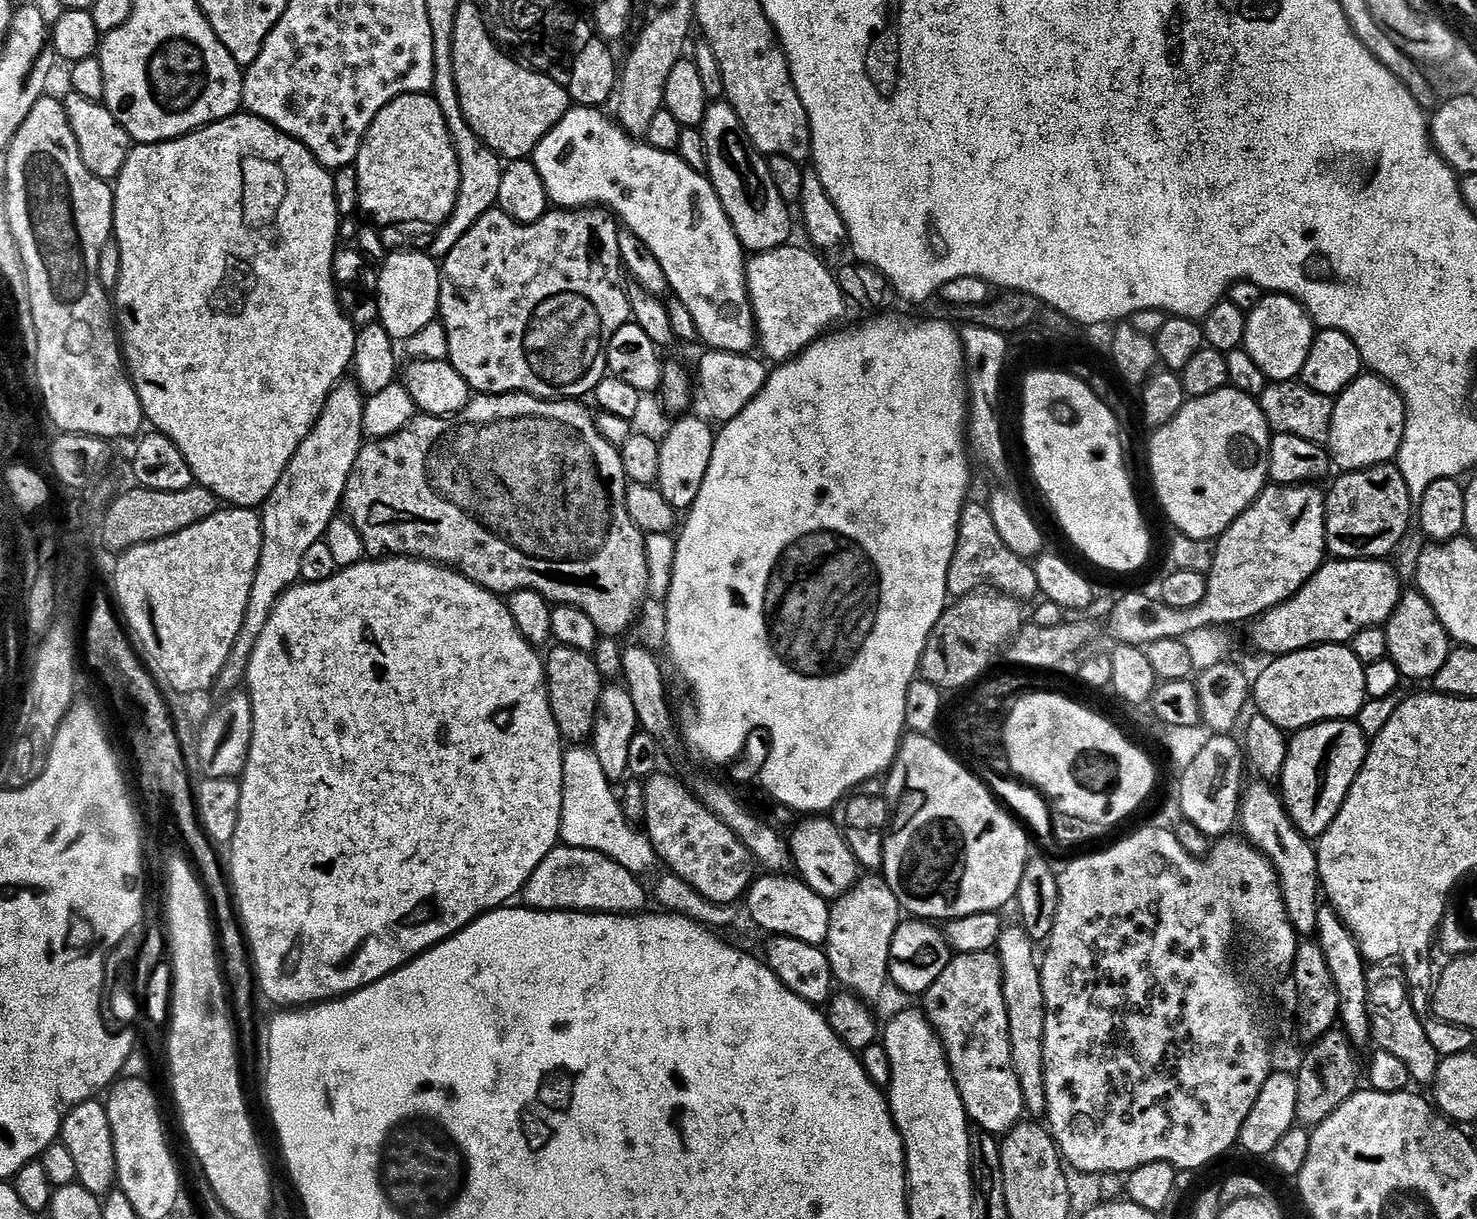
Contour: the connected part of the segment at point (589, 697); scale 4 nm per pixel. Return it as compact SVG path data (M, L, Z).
M553 645L548 656L545 655L545 677L548 686L548 701L555 722L559 726L561 735L572 744L580 744L591 737L591 730L595 727L596 712L599 708L600 696L604 689L604 682L597 664L589 653L570 648L564 645Z

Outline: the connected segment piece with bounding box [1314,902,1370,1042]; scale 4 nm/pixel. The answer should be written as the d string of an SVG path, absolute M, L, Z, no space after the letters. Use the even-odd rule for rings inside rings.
M1327 902L1321 903L1318 910L1314 940L1318 945L1319 955L1326 962L1326 966L1334 978L1334 988L1338 990L1338 998L1340 999L1338 1020L1343 1031L1347 1032L1349 1040L1353 1042L1364 1039L1367 1041L1370 1036L1370 1029L1368 1027L1368 972L1366 971L1366 961L1352 936L1351 930L1342 922L1342 918L1337 914L1336 909Z

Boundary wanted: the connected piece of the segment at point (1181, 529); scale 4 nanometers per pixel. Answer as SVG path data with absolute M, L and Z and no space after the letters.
M1229 386L1218 390L1214 394L1193 396L1185 399L1182 410L1178 410L1176 417L1170 422L1166 422L1161 428L1155 429L1151 433L1151 436L1152 441L1148 444L1148 468L1152 471L1152 488L1156 491L1156 500L1160 503L1161 510L1168 515L1169 522L1176 527L1175 531L1181 536L1189 536L1192 541L1215 541L1265 491L1264 484L1266 485L1266 481L1268 480L1268 442L1270 439L1270 429L1255 396L1247 396L1245 392L1239 392L1237 388Z

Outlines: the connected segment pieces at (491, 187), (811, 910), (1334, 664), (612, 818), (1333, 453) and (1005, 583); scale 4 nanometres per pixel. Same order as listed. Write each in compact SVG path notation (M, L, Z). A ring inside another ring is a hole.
M443 30L437 31L434 42L434 66L436 67L434 70L434 95L438 106L442 106L442 114L448 119L452 144L456 148L456 157L460 163L460 193L451 216L437 231L441 232L437 234L432 248L430 247L431 255L436 258L447 256L450 249L462 238L462 234L466 234L466 230L470 230L470 226L474 226L474 222L478 222L478 218L482 218L482 214L497 207L500 198L500 173L502 171L501 157L476 137L474 130L462 116L462 106L456 89L456 75L452 73L454 56L448 53L448 48L444 45L447 40L448 36Z
M764 874L753 879L746 893L746 905L752 920L765 928L772 936L798 938L798 942L823 945L830 930L831 907L829 901L820 897L804 880L788 874Z
M1315 644L1313 648L1303 648L1285 656L1277 656L1267 661L1268 665L1254 676L1250 696L1255 711L1270 718L1285 734L1295 734L1301 728L1321 724L1327 720L1351 720L1362 710L1364 701L1369 699L1366 690L1365 664L1351 650L1348 644Z
M577 745L564 751L561 841L568 846L596 850L624 866L628 872L645 876L660 859L647 831L636 830L629 822L598 756L591 747Z
M1361 374L1349 388L1335 397L1332 405L1332 421L1326 445L1327 455L1344 472L1356 472L1359 468L1373 468L1375 464L1395 461L1400 454L1400 444L1404 441L1404 400L1399 392L1381 376Z
M965 503L960 515L960 540L948 571L949 597L959 598L981 590L1007 592L1017 598L1035 597L1040 590L1035 567L1025 557L1014 554L1006 542L1002 542L1002 534L998 534L998 526L994 526L994 518L987 507L983 503L972 503Z

